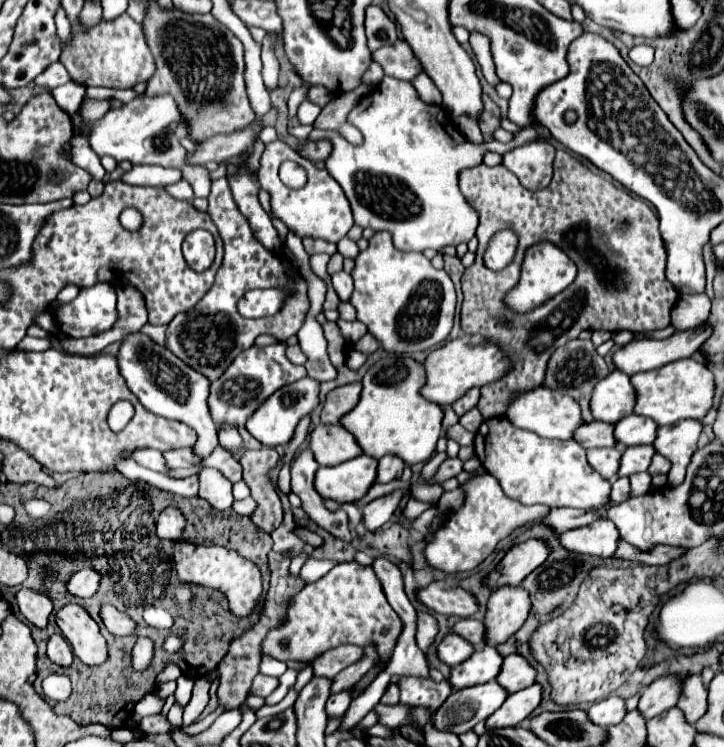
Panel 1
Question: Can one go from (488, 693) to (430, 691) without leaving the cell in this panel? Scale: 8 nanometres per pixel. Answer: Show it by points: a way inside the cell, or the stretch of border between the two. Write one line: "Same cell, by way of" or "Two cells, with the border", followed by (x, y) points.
Two cells, with the border (433, 716), (435, 715), (435, 712), (442, 705), (444, 705), (445, 700), (453, 693), (453, 690)

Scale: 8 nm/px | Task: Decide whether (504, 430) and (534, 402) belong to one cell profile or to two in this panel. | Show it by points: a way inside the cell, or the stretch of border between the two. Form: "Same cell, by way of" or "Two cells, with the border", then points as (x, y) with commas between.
Two cells, with the border (505, 416), (516, 427), (527, 429), (528, 431), (533, 431), (534, 433), (537, 433), (540, 437), (546, 439), (557, 439), (562, 441), (575, 440)

